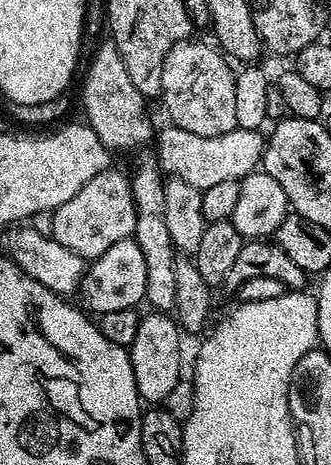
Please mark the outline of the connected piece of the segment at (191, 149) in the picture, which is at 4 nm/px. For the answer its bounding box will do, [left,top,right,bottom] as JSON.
[156,127,264,190]

